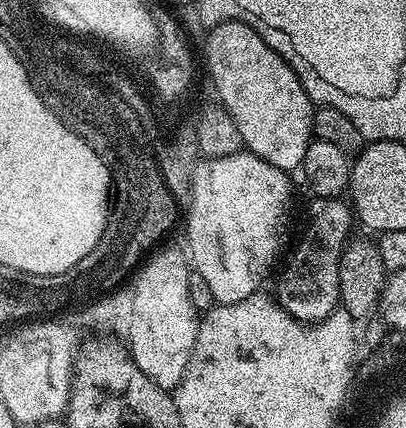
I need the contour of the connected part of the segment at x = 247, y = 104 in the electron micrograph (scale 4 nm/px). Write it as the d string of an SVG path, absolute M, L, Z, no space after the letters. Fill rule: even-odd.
M226 19L224 23L214 23L208 28L209 36L203 39L208 75L214 79L216 88L224 98L226 109L234 119L244 150L263 157L271 165L293 173L302 166L313 134L313 112L315 104L303 89L295 69L259 37L259 33L250 23L241 23L237 19Z

